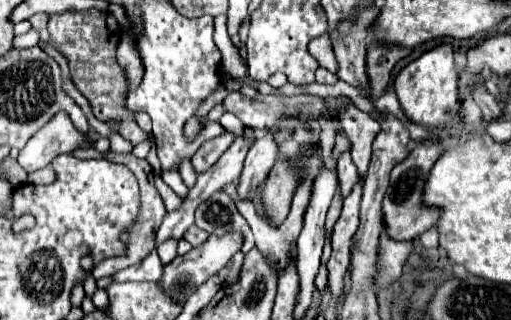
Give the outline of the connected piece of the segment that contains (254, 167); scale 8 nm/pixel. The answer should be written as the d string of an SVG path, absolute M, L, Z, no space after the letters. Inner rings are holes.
M271 130L259 134L255 144L251 146L243 174L239 178L239 196L241 198L253 198L257 186L261 186L271 170L271 166L277 162L279 156L279 144Z

